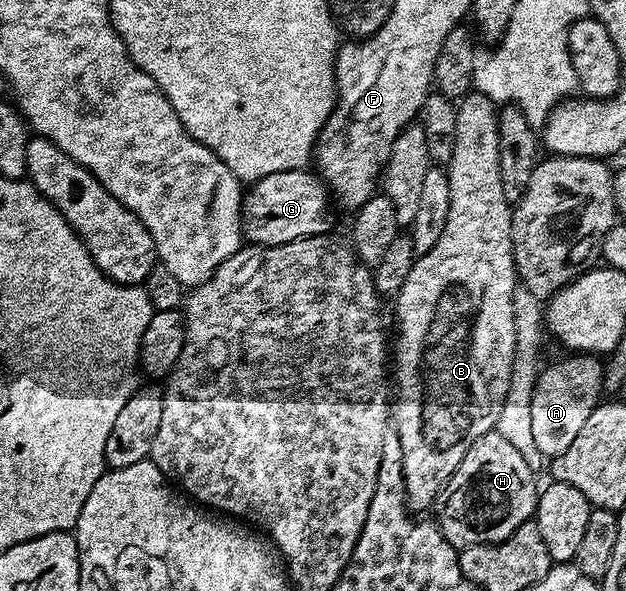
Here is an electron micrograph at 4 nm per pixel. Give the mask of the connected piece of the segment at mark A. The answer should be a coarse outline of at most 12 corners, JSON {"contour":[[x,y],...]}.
{"contour":[[571,353],[539,373],[532,435],[564,452],[600,401],[602,366]]}

